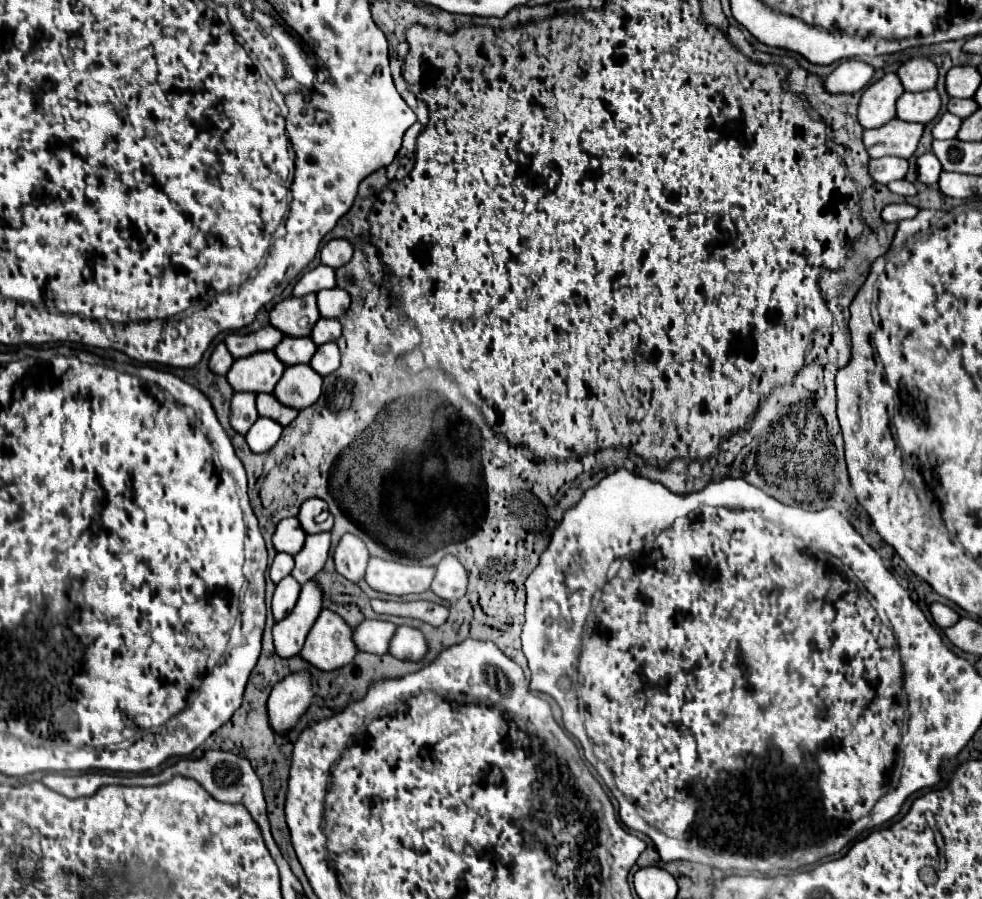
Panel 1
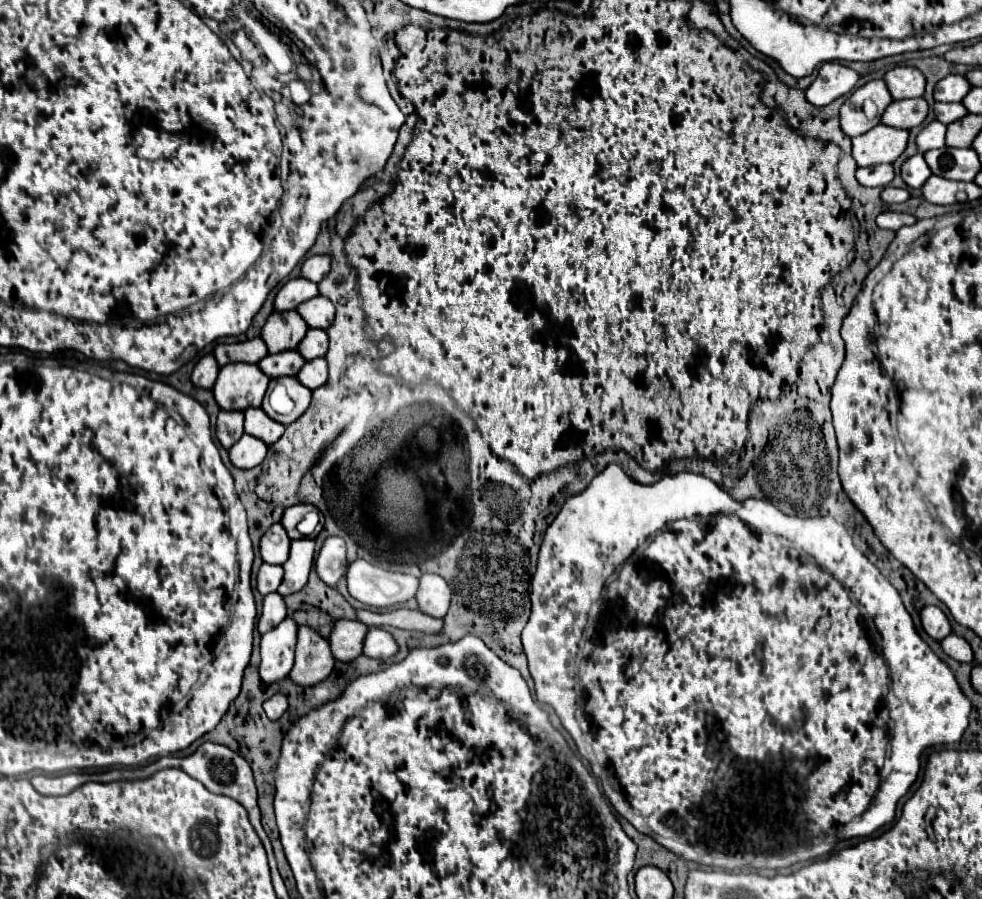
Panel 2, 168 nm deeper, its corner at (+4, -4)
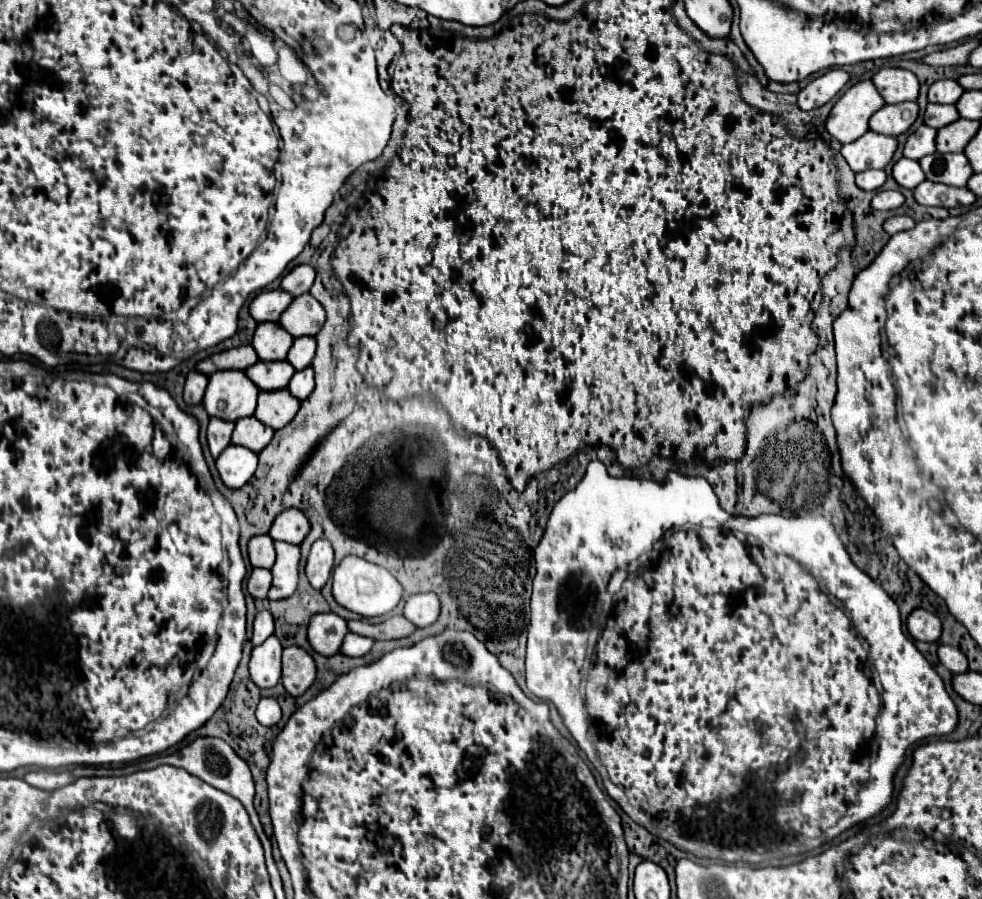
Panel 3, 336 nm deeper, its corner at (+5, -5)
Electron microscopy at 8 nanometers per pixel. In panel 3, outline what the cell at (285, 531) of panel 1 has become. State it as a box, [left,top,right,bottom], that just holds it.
[248,535,276,569]

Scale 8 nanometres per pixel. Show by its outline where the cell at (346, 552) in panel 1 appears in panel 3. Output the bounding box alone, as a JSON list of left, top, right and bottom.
[306,539,334,589]

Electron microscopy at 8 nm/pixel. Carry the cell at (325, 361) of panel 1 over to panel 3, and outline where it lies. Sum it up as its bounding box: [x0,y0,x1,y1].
[288,367,314,399]

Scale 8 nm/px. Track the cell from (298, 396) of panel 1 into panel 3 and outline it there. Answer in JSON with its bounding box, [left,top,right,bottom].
[254,389,300,429]

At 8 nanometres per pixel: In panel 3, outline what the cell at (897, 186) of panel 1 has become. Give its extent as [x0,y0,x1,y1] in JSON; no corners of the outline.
[872,191,904,209]

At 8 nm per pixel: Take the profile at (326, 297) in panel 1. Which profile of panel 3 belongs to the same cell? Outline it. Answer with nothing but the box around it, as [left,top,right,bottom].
[280,293,326,337]

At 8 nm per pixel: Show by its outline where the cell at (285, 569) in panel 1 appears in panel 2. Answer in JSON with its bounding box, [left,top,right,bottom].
[257,564,283,596]

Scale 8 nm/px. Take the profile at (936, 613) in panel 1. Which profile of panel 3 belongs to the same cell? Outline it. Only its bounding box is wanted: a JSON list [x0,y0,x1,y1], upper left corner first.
[908,609,942,641]

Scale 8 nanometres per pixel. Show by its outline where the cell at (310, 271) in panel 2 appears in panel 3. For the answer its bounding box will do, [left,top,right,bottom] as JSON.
[282,265,316,297]

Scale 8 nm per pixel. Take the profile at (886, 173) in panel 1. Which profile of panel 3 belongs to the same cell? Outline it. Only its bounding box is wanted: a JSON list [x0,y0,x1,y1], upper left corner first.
[856,169,886,191]

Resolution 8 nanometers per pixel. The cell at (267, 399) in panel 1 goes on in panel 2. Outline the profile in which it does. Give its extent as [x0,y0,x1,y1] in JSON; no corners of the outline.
[243,408,285,446]

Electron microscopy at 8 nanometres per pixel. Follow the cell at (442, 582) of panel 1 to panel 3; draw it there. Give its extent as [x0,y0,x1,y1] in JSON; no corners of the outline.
[404,593,440,627]

